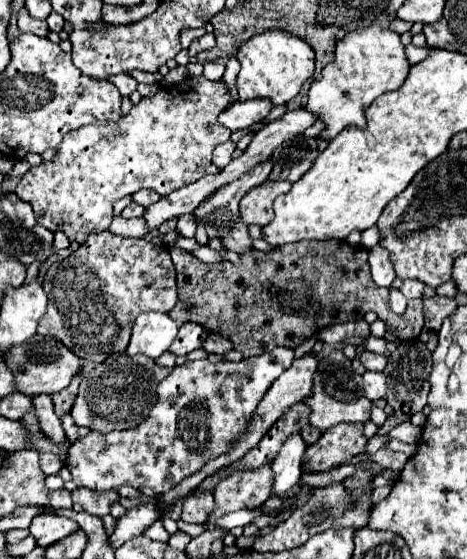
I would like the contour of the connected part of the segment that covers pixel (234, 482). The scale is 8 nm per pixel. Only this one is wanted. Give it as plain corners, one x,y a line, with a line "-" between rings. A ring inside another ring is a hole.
269,464
255,470
233,472
213,490
215,510
207,518
205,530
213,530
217,522
229,512
259,508
271,496
271,486
273,486
273,472

